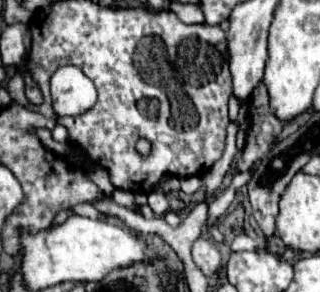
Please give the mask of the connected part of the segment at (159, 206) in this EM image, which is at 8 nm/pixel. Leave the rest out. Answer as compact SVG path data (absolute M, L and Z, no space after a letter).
M151 193L149 195L149 207L153 209L153 213L157 217L163 217L169 211L169 203L167 203L167 199L165 199L163 193Z

